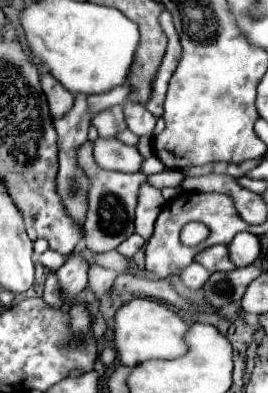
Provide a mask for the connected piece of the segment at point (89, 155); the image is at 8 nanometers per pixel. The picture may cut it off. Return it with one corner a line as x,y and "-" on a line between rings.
83,143
77,149
77,163
85,171
85,175
91,181
89,187
89,211
83,223
85,229
85,243
87,249
93,253
107,253
111,249
117,249
129,235
135,233
133,219
135,219
135,207
137,207
137,195
139,187
145,181
143,173
123,173
123,171
107,171
97,167
93,159
93,147
91,143

